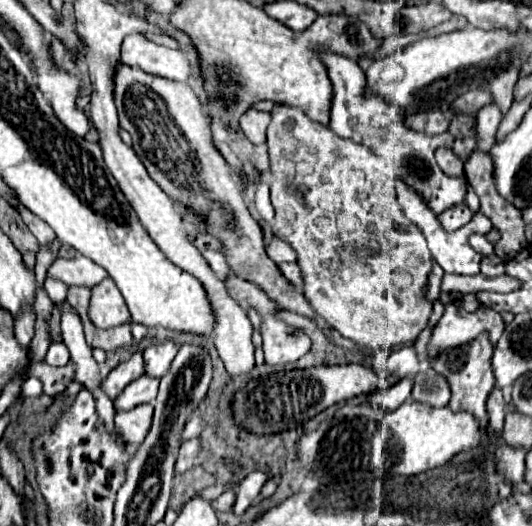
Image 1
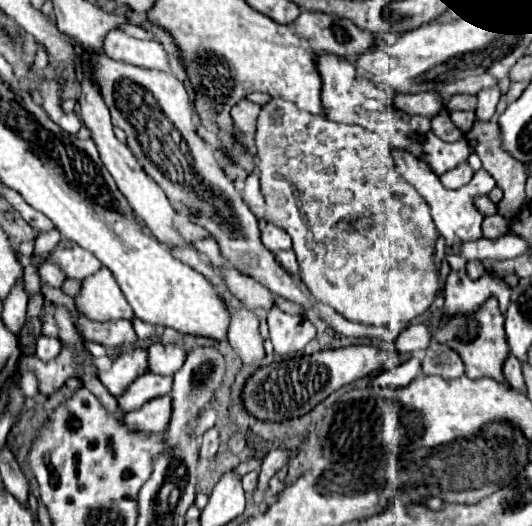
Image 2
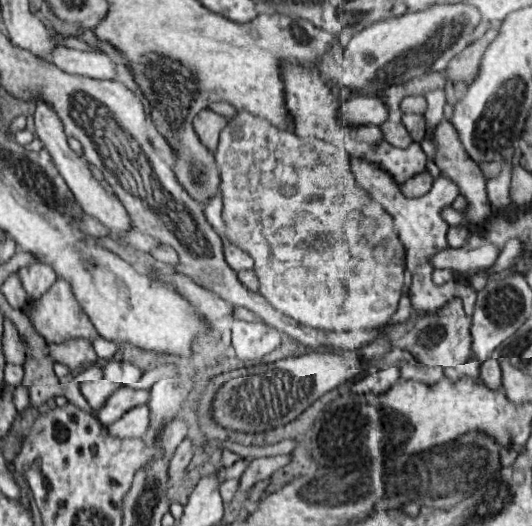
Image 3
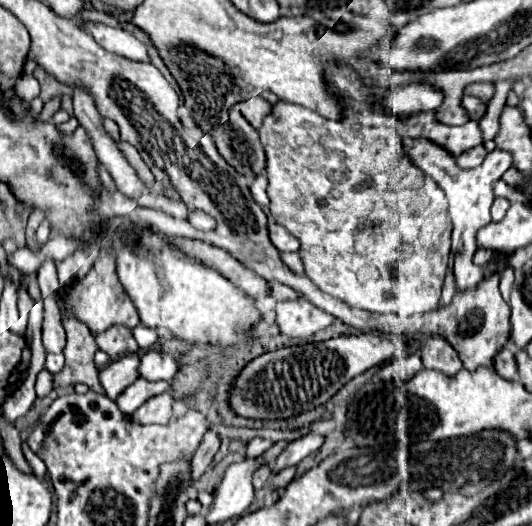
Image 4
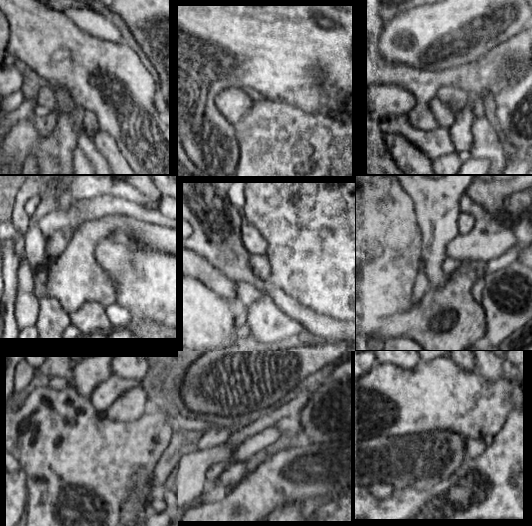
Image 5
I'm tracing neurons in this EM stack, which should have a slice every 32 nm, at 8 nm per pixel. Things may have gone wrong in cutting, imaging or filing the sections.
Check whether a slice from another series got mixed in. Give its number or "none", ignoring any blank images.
none

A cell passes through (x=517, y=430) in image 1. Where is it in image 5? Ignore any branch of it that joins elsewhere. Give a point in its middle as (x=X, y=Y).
(x=488, y=365)

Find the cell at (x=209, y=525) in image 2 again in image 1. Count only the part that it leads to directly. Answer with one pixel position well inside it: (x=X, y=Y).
(x=198, y=519)

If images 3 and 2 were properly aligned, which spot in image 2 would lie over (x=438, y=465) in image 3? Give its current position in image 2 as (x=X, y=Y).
(x=461, y=459)

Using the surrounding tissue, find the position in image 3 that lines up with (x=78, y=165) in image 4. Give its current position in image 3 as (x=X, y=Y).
(x=44, y=183)

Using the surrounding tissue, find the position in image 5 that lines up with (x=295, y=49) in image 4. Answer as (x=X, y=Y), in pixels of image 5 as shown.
(x=289, y=32)

